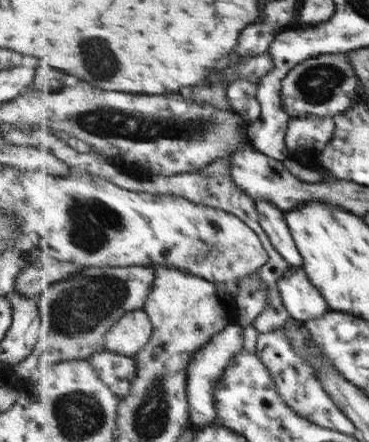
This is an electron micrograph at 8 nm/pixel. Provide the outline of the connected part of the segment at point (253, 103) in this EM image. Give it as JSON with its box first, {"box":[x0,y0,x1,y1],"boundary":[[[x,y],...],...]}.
{"box":[228,79,262,123],"boundary":[[[239,79],[229,85],[228,97],[233,109],[250,123],[258,120],[262,115],[261,103],[257,100],[258,84]]]}

